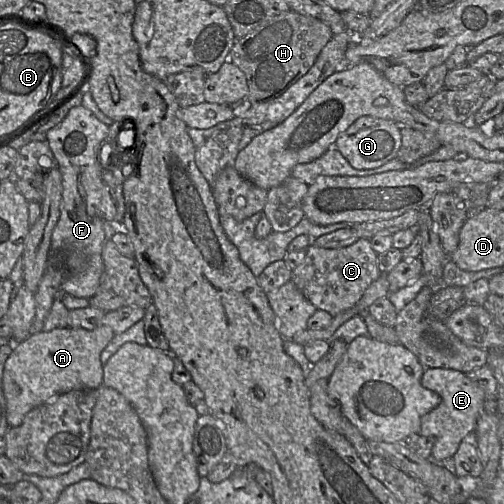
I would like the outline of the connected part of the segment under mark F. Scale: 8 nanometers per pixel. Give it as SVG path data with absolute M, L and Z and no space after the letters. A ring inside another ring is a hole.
M82 105L70 109L65 119L47 133L47 143L62 175L61 214L52 234L51 252L54 253L54 256L58 256L59 262L65 269L65 278L61 289L78 298L89 299L95 295L99 290L101 275L104 272L102 250L107 237L104 230L104 220L100 217L99 205L106 184L102 179L103 169L99 163L98 151L108 133L109 126L101 122Z

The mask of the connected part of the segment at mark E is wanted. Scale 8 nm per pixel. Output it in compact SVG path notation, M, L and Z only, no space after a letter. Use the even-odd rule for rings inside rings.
M425 368L421 385L441 397L440 404L421 417L419 436L434 436L436 442L431 457L435 462L452 458L468 434L475 434L477 420L484 411L485 393L464 372L446 368Z

